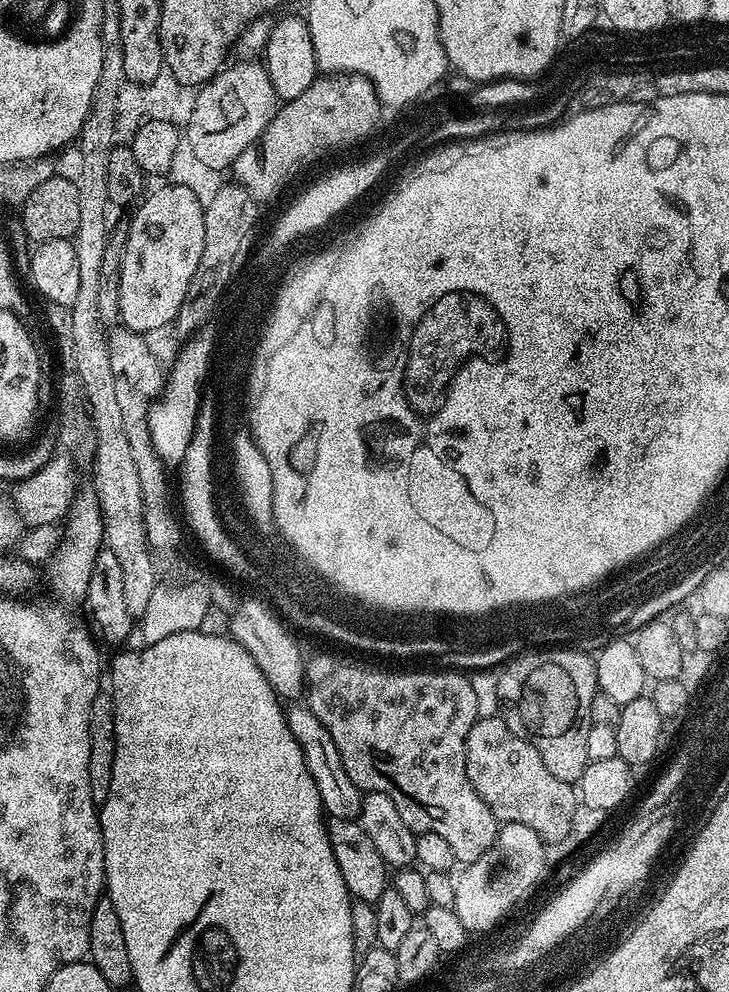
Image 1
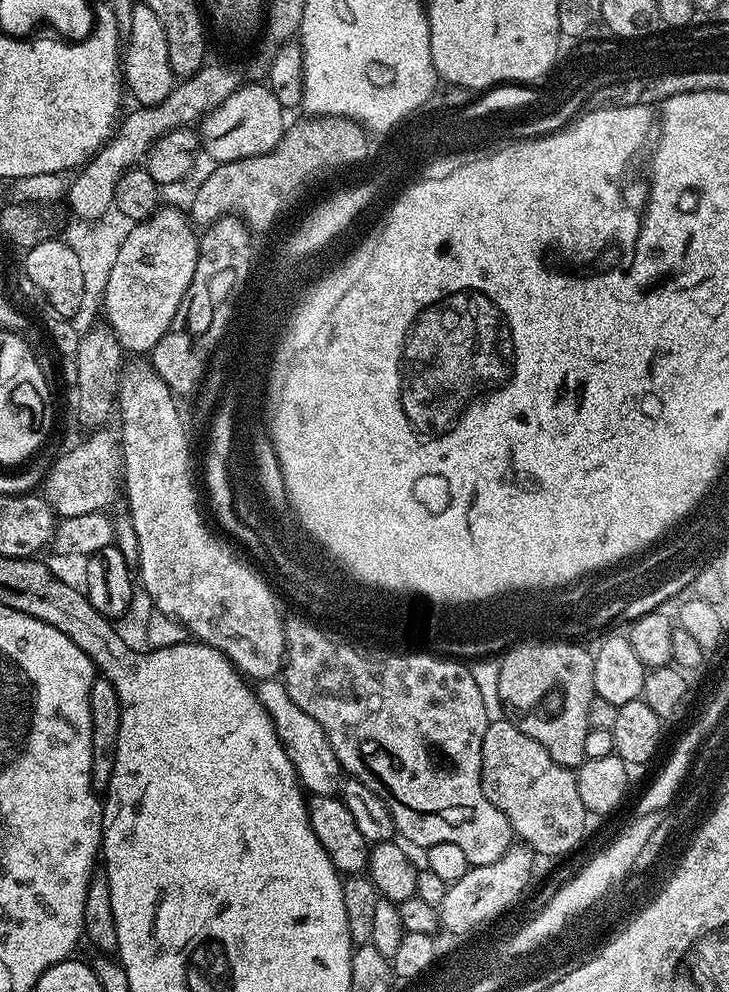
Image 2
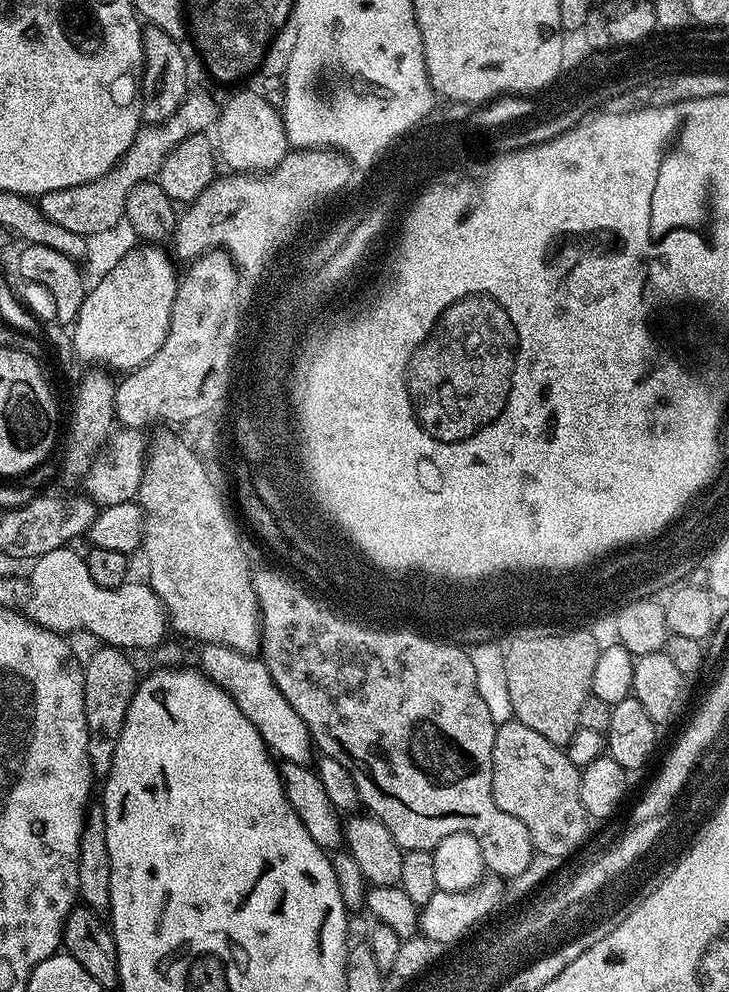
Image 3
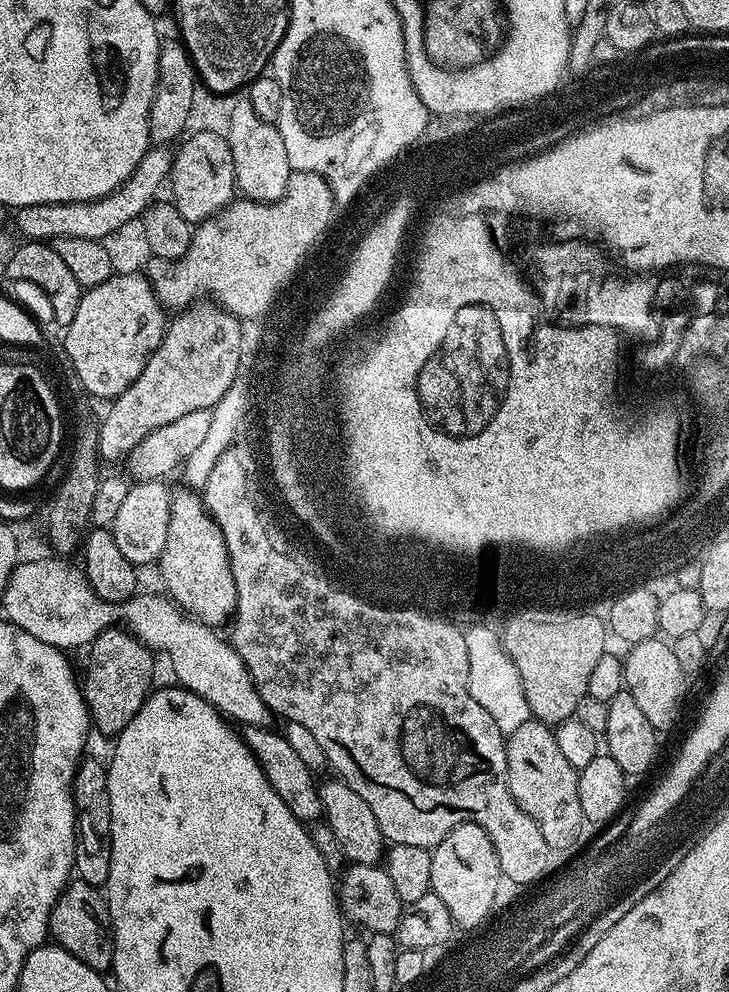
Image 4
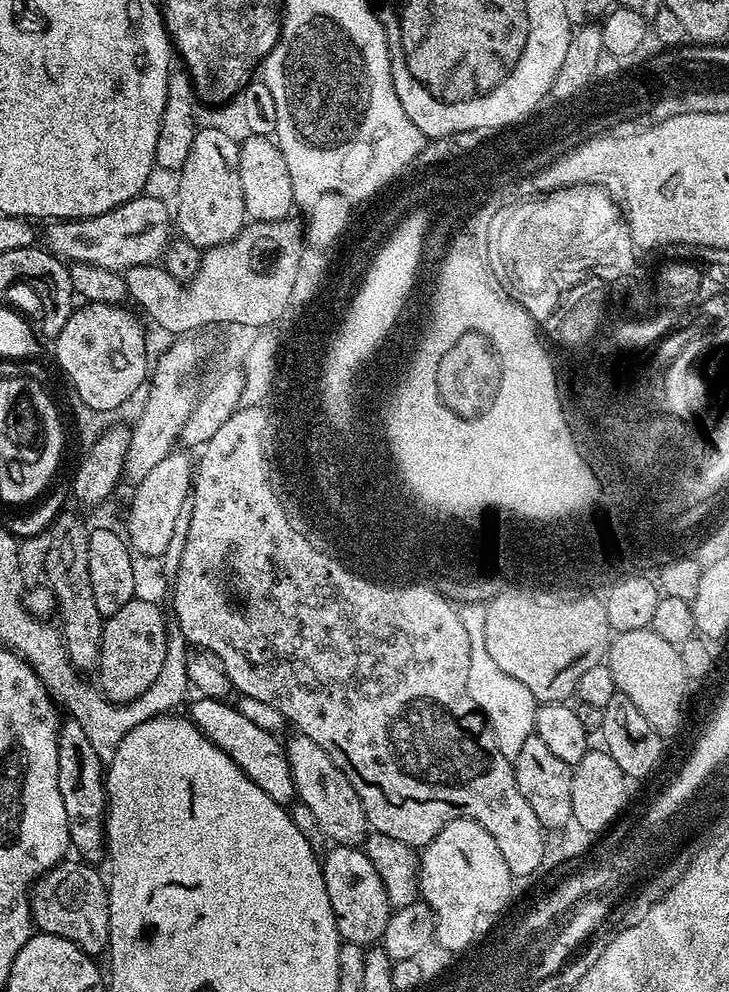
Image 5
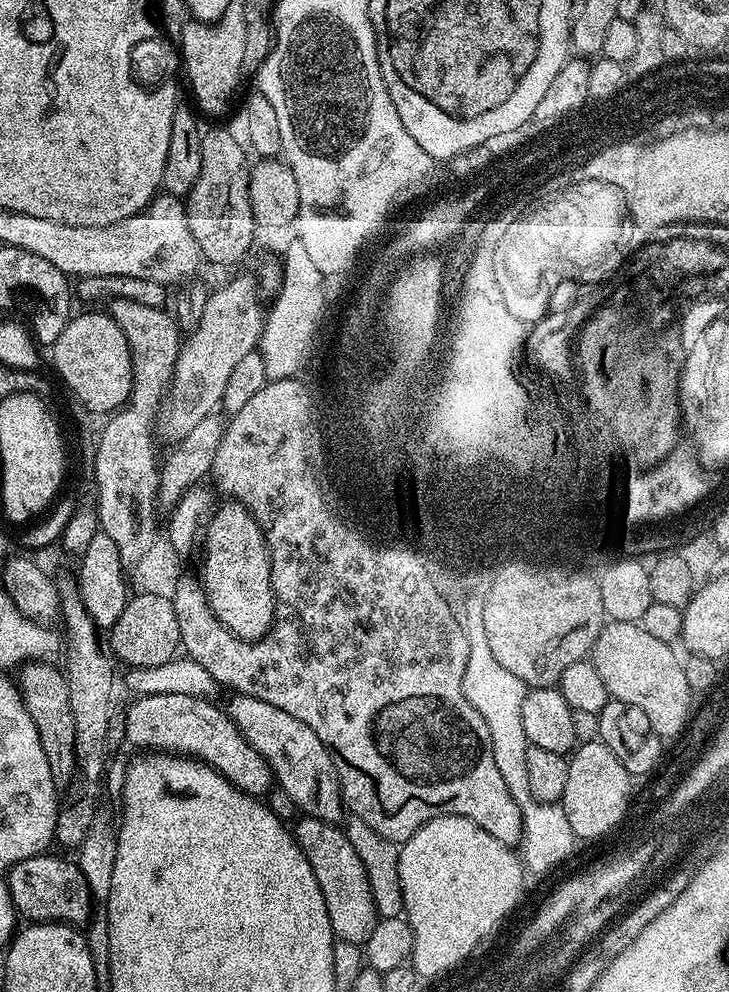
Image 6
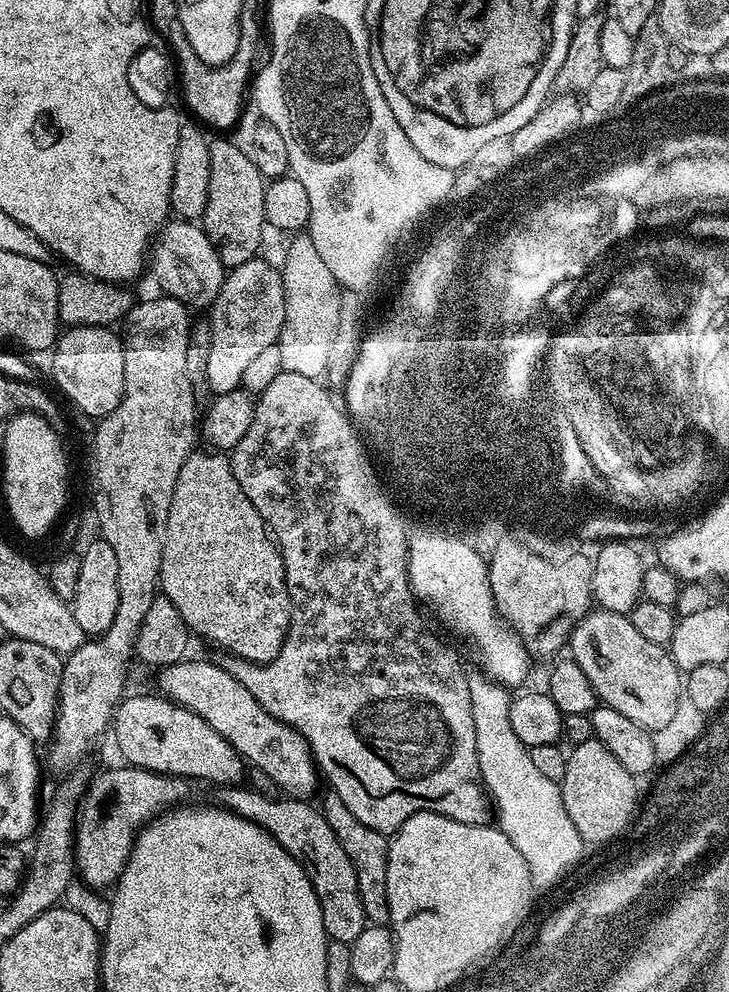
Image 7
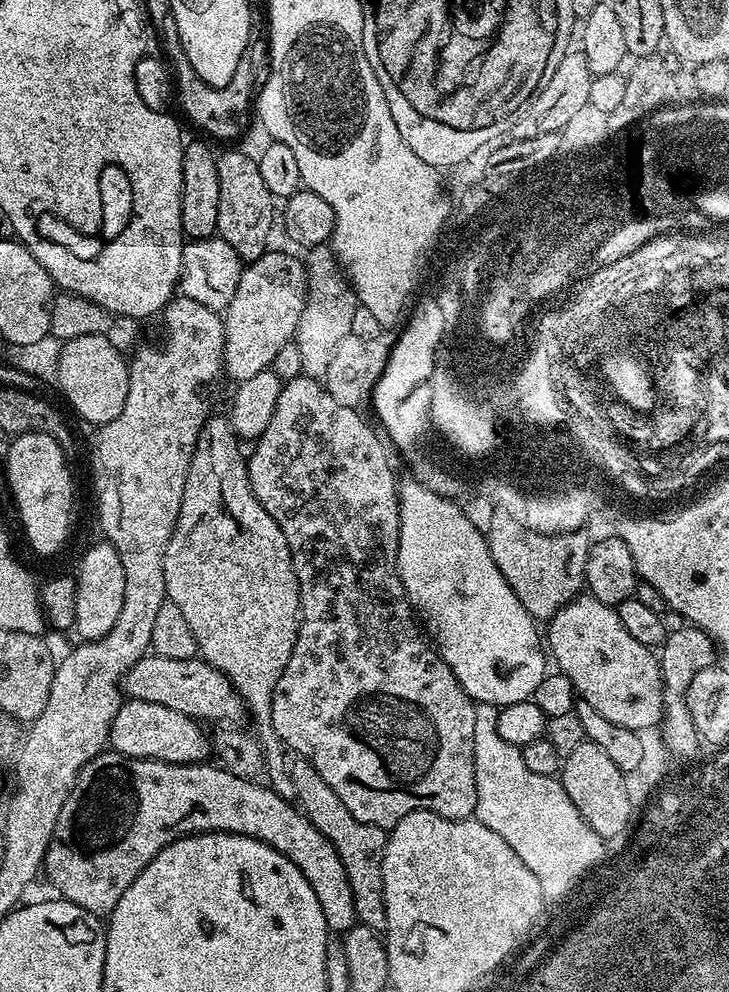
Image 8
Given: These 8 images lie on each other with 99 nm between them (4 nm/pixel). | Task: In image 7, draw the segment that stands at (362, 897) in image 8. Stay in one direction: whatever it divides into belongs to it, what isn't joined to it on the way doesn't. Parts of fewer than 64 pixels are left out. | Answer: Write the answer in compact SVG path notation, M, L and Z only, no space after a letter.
M328 790L325 793L324 801L319 801L318 807L323 812L326 822L330 822L330 830L338 834L338 842L342 842L342 850L346 850L350 858L354 866L354 874L358 874L358 894L362 898L362 910L366 910L368 923L372 926L387 925L390 918L390 906L386 902L386 862L388 861L389 837L383 832L366 826L366 822L358 822L358 818L354 818L354 813L346 807L346 802L342 802L342 798L338 798L336 792Z

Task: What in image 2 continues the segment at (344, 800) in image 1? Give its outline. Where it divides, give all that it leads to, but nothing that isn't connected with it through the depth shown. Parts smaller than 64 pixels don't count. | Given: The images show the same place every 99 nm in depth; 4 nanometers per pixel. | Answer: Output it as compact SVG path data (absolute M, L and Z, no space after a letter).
M283 679L259 681L254 691L266 714L270 714L274 722L274 730L300 779L301 789L315 796L337 795L341 791L342 769L322 726L318 726L318 722L314 722L314 718L310 718L310 714L306 714L306 710L302 710L302 706L298 706L294 698L290 698Z

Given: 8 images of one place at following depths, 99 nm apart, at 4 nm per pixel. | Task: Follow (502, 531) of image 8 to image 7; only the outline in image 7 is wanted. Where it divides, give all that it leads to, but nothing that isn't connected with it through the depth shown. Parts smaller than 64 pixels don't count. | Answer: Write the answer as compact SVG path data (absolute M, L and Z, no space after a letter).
M500 544L500 552L490 552L486 563L490 590L496 599L496 606L506 617L509 625L521 636L528 645L533 657L555 657L560 647L569 643L572 631L580 625L580 621L593 611L594 597L592 595L592 566L589 557L582 560L572 560L572 564L548 564L548 560L536 560L532 552L524 552L520 544Z

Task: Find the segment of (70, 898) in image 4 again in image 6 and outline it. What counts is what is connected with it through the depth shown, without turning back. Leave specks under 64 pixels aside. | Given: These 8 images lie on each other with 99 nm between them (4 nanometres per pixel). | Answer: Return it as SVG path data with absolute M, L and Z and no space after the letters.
M41 854L31 856L22 862L18 862L8 872L8 893L12 895L12 904L25 921L37 924L71 924L73 926L84 926L92 919L94 901L92 892L88 889L86 878L82 874L79 863L68 860L59 860L56 856Z

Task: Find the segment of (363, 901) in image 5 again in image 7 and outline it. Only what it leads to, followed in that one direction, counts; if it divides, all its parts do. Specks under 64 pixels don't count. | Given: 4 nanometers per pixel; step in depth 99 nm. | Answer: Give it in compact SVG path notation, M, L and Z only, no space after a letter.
M228 786L221 792L224 793L221 794L219 803L223 807L233 812L235 816L253 820L258 827L266 829L294 859L304 865L304 872L310 878L314 886L314 894L318 894L318 902L322 906L322 922L329 941L337 940L348 945L354 943L358 934L362 934L362 930L369 927L366 910L362 910L362 898L358 894L358 874L354 874L354 866L346 850L342 850L342 842L338 842L338 834L330 830L330 822L326 822L319 807L307 799L279 798L276 800L264 797L251 786Z

